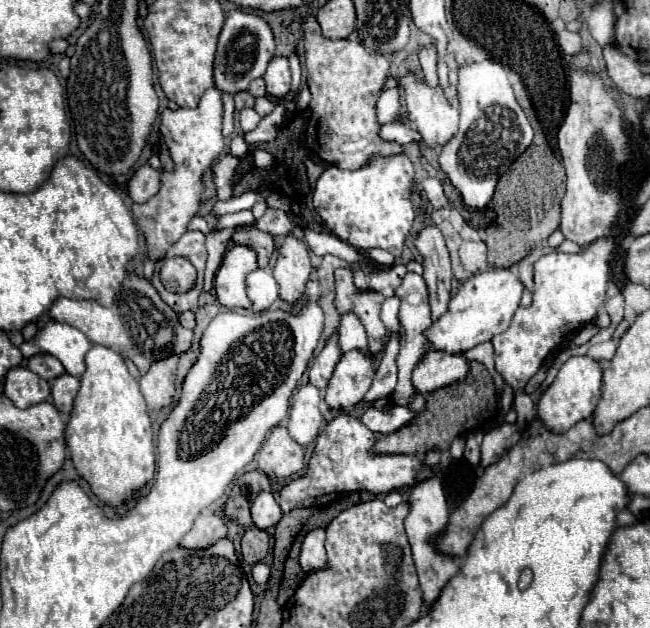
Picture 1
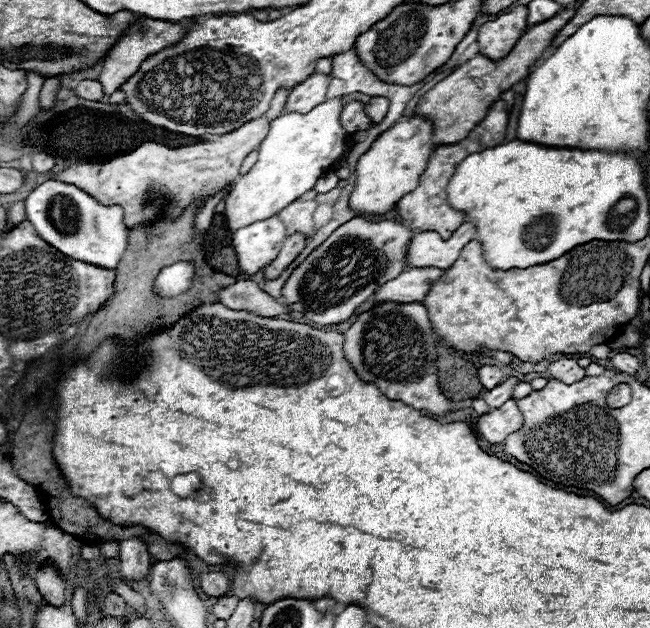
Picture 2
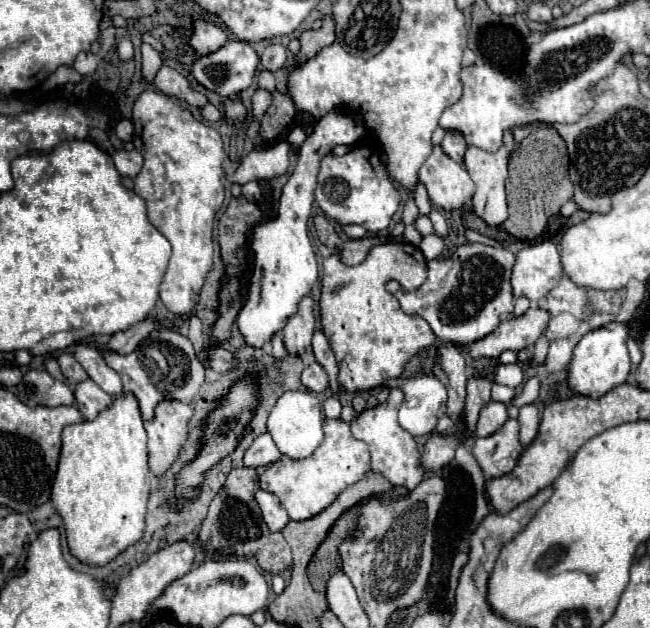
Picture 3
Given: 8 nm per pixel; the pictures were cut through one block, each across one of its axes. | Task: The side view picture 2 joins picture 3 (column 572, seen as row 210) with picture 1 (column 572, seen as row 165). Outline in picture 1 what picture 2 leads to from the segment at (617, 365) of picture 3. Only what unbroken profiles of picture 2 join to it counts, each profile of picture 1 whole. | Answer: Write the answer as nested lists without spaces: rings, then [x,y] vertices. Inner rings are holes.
[[[572,356],[560,368],[556,380],[538,400],[538,406],[536,406],[538,418],[550,432],[560,432],[560,434],[572,428],[574,424],[578,424],[580,420],[588,420],[596,408],[596,402],[600,400],[600,382],[602,382],[602,368],[596,360],[588,356]]]

